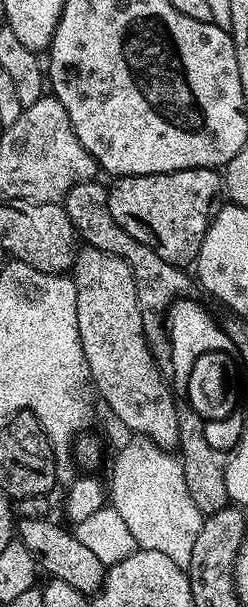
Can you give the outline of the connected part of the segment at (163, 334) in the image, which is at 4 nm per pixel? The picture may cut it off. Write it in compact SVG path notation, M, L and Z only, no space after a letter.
M95 180L73 186L67 195L63 197L61 206L67 212L69 222L75 228L76 237L84 245L105 250L109 254L119 256L131 267L131 273L137 286L137 302L143 319L143 333L147 335L147 344L151 347L151 353L160 365L167 366L171 363L171 337L169 335L168 316L171 305L182 301L191 292L192 277L186 276L184 269L177 264L165 262L158 254L153 254L145 242L137 242L133 234L125 234L117 222L113 222L113 214L109 214L107 205L107 188L99 185Z

